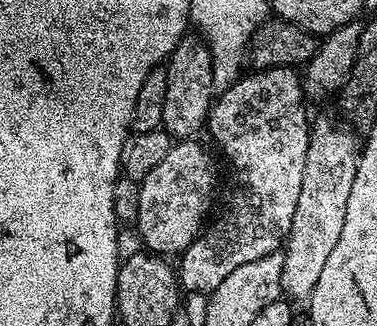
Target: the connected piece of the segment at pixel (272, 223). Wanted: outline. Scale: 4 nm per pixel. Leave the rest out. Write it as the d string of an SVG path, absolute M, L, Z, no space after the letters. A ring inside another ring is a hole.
M293 67L263 68L251 71L234 81L215 99L208 117L208 132L222 147L228 163L234 167L234 176L238 181L230 192L230 201L222 212L222 217L214 225L203 227L185 252L181 253L182 265L176 271L181 287L190 292L209 294L236 270L247 262L256 262L268 254L283 247L289 227L292 226L292 214L299 201L301 182L303 181L305 155L308 153L311 121L306 120L304 99L304 80Z

